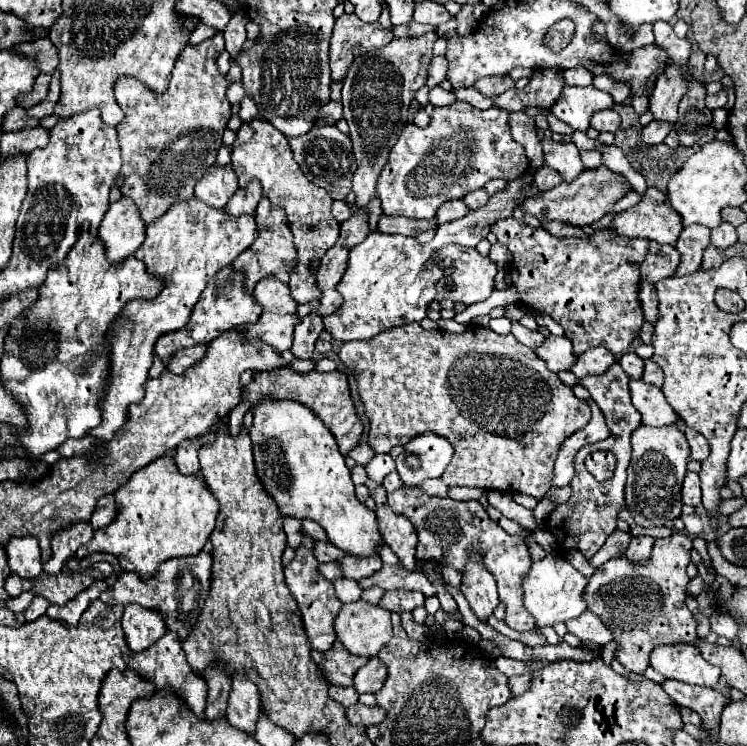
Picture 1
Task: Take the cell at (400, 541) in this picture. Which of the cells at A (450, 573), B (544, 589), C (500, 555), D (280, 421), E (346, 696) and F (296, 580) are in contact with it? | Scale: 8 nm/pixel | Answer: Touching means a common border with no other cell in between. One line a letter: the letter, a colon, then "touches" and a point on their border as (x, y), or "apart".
A: apart
B: apart
C: touches (409, 520)
D: touches (377, 526)
E: apart
F: apart

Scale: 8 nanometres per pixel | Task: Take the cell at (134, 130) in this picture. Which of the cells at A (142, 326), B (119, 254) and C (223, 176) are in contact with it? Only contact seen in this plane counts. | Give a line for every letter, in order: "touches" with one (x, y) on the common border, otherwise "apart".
A: touches (168, 208)
B: touches (137, 207)
C: touches (200, 178)

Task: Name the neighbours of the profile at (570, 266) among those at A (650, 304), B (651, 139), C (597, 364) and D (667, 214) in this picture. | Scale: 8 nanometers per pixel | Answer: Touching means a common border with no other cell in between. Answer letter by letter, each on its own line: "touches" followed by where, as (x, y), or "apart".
A: touches (640, 301)
B: apart
C: touches (600, 346)
D: touches (631, 237)

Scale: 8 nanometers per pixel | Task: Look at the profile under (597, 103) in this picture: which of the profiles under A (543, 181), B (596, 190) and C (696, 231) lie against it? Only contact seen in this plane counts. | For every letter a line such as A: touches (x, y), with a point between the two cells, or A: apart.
A: apart
B: apart
C: apart

